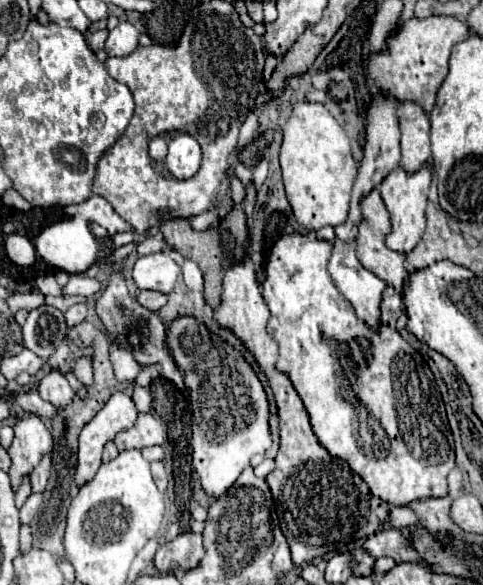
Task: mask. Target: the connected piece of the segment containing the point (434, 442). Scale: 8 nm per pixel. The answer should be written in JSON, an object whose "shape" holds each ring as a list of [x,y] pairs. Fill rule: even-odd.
{"shape":[[[284,234],[274,242],[274,246],[270,250],[270,258],[268,258],[268,264],[266,264],[266,280],[262,284],[264,286],[262,294],[264,294],[264,300],[270,308],[268,332],[274,336],[274,340],[280,346],[278,370],[286,372],[290,376],[294,388],[298,388],[298,394],[302,396],[302,402],[306,404],[306,410],[310,412],[310,422],[314,424],[314,432],[318,432],[320,444],[332,456],[346,460],[350,464],[350,468],[368,484],[368,488],[374,496],[382,498],[388,504],[394,504],[394,506],[408,506],[414,500],[448,496],[448,472],[454,468],[454,440],[452,440],[452,432],[450,432],[450,424],[448,424],[448,418],[446,418],[446,410],[444,410],[440,390],[434,382],[434,374],[428,368],[426,360],[420,356],[420,352],[416,352],[408,342],[404,342],[404,338],[396,330],[392,330],[388,326],[382,326],[380,332],[374,334],[362,320],[358,320],[352,304],[342,296],[342,292],[336,288],[336,284],[332,282],[332,278],[326,270],[330,254],[332,254],[332,244],[328,240],[318,240],[314,236],[304,236],[304,234]],[[356,356],[364,356],[364,364],[358,362]]]}

